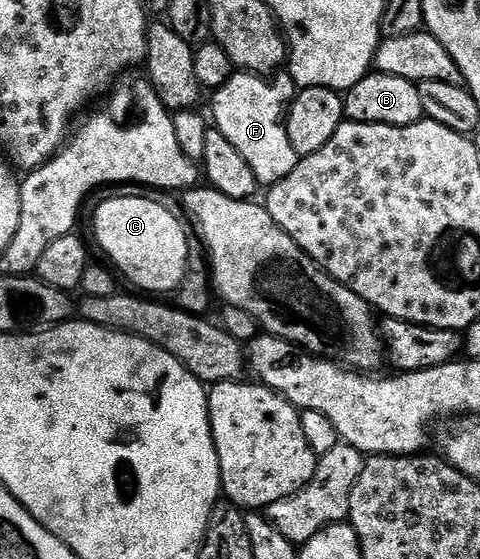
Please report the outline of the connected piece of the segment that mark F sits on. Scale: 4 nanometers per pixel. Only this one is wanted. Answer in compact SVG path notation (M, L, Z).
M237 71L232 79L212 94L212 124L234 145L235 151L247 159L251 171L255 171L258 186L279 183L295 171L299 158L295 147L291 147L291 139L287 139L285 115L298 92L299 87L287 71L276 75Z

